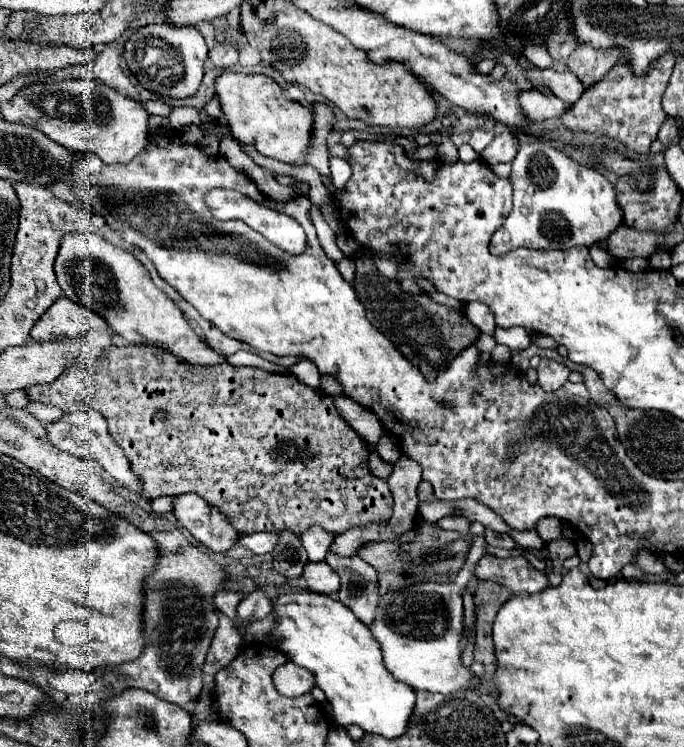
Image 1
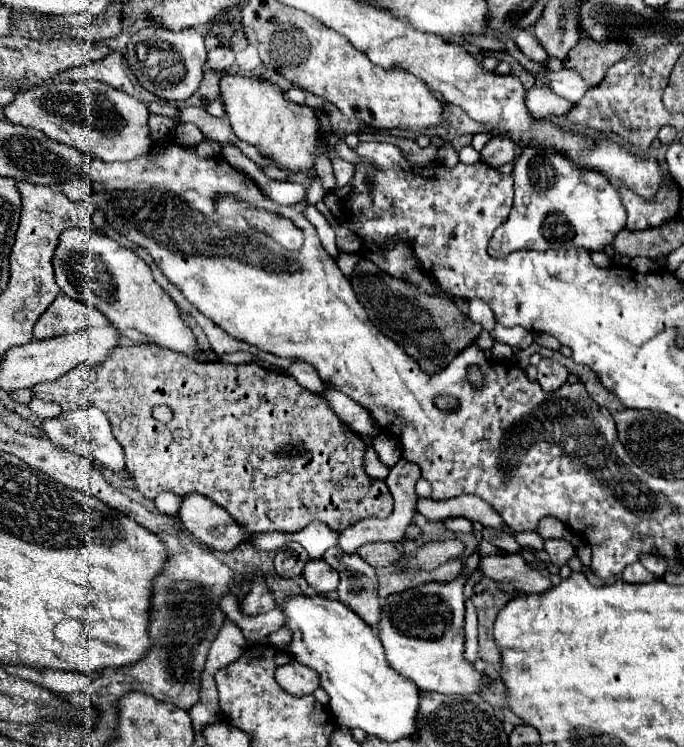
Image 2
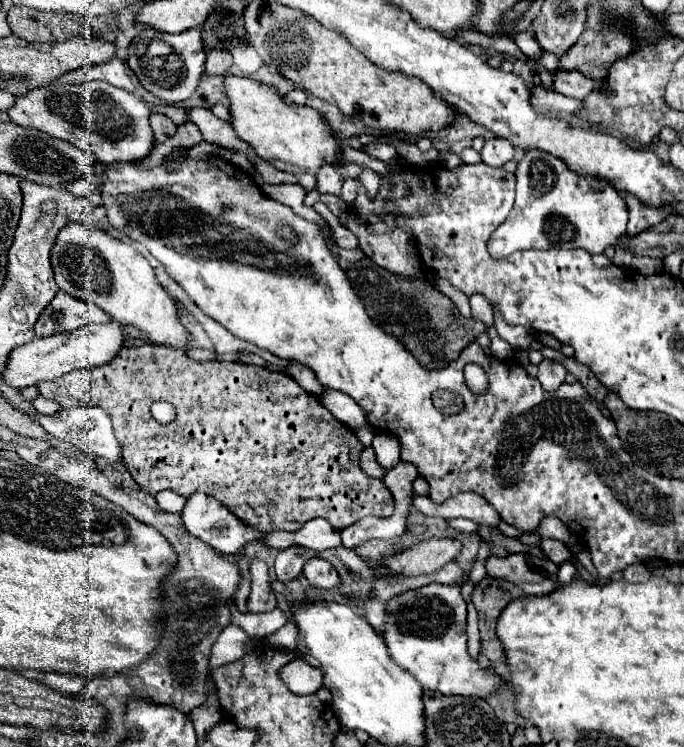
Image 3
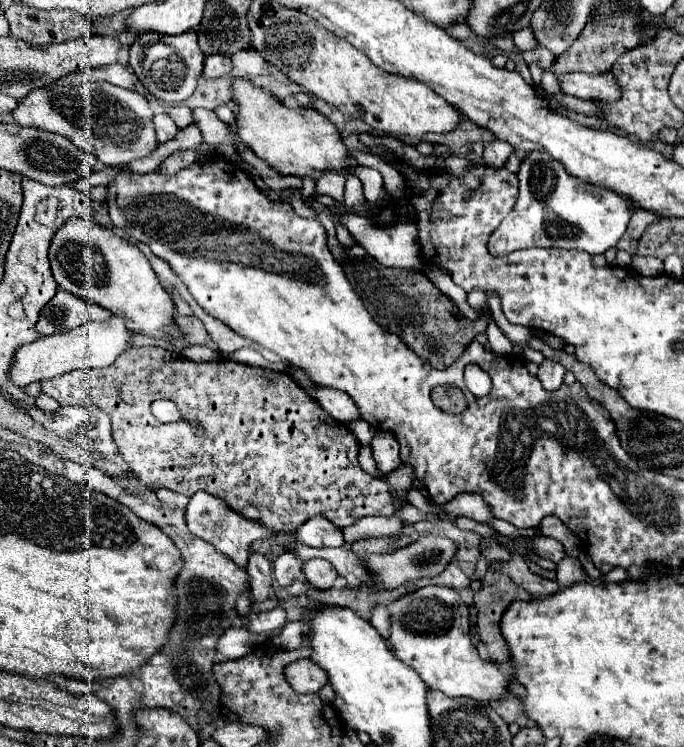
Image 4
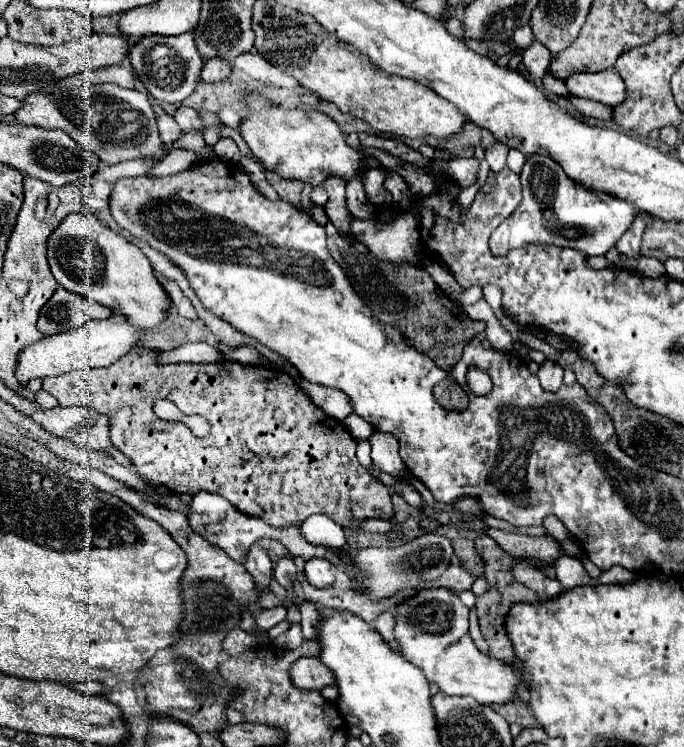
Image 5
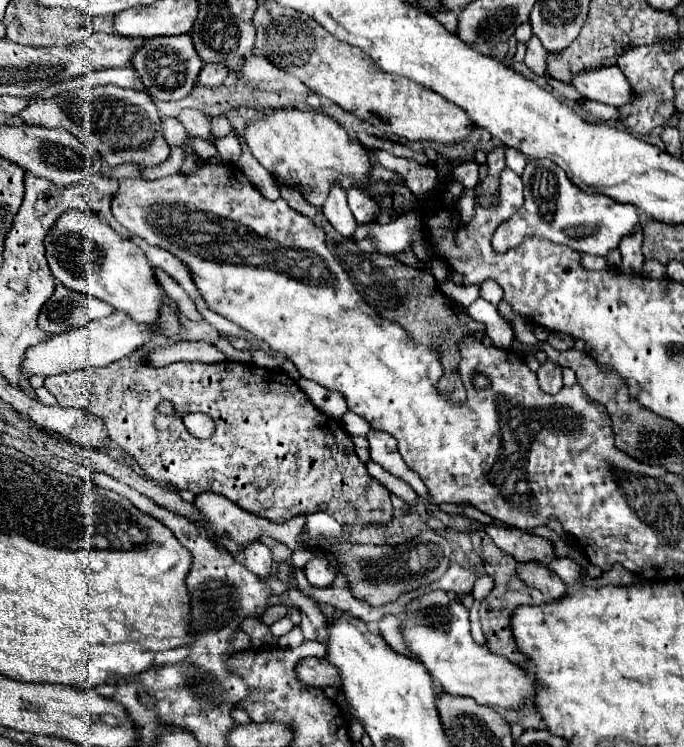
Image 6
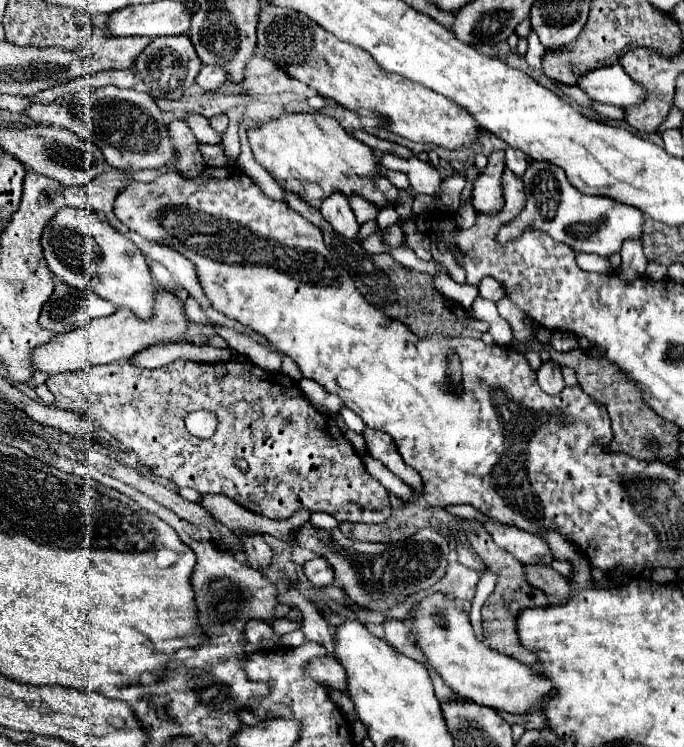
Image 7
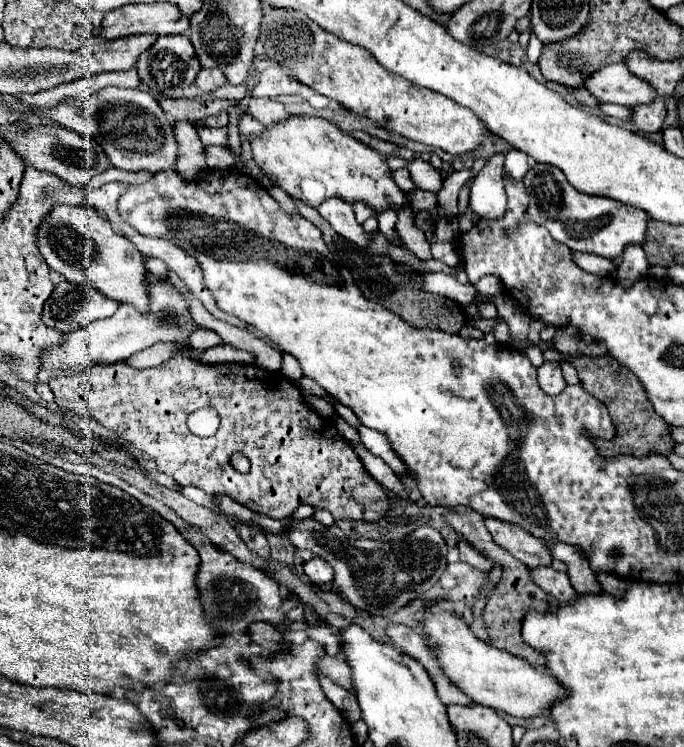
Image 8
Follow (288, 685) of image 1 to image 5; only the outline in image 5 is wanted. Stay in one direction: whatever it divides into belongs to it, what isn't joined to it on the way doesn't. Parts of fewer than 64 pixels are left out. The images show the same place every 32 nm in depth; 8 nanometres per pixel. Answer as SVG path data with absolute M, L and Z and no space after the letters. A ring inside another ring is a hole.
M300 658L292 670L292 682L300 690L322 690L324 686L332 684L332 672L328 674L328 668L320 664L316 658Z

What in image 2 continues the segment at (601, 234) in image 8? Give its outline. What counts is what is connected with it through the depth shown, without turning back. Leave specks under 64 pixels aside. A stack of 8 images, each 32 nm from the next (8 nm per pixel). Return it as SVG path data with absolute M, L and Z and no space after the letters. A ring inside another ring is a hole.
M526 146L522 156L514 162L514 206L508 220L496 228L488 252L496 258L504 258L516 250L550 250L550 248L586 248L588 252L600 252L612 244L616 234L626 228L626 208L620 202L618 190L598 172L580 170L570 164L562 154Z

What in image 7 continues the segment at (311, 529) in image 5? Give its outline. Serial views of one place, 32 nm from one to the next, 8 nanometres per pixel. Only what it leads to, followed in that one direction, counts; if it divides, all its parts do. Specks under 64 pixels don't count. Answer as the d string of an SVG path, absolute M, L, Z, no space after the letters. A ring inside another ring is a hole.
M314 512L314 514L310 516L310 522L312 522L314 528L322 528L322 530L338 528L338 522L336 522L330 514L326 514L326 512Z

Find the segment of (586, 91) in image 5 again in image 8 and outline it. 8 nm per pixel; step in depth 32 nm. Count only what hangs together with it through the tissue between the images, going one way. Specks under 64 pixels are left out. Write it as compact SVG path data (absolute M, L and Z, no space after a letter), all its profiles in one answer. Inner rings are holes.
M610 64L600 68L586 80L586 88L600 100L622 106L650 104L656 98L656 90L646 80L632 76L626 64Z

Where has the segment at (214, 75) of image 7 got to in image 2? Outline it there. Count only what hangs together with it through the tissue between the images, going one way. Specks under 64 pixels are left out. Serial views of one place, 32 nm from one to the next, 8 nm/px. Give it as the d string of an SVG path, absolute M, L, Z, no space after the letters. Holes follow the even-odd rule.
M216 46L216 48L208 50L208 62L206 64L214 72L228 72L228 68L234 64L234 52L230 48Z

